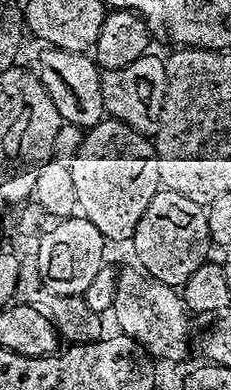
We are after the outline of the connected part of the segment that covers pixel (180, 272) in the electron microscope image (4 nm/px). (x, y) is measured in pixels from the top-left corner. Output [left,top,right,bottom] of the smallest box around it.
[130,188,210,287]

